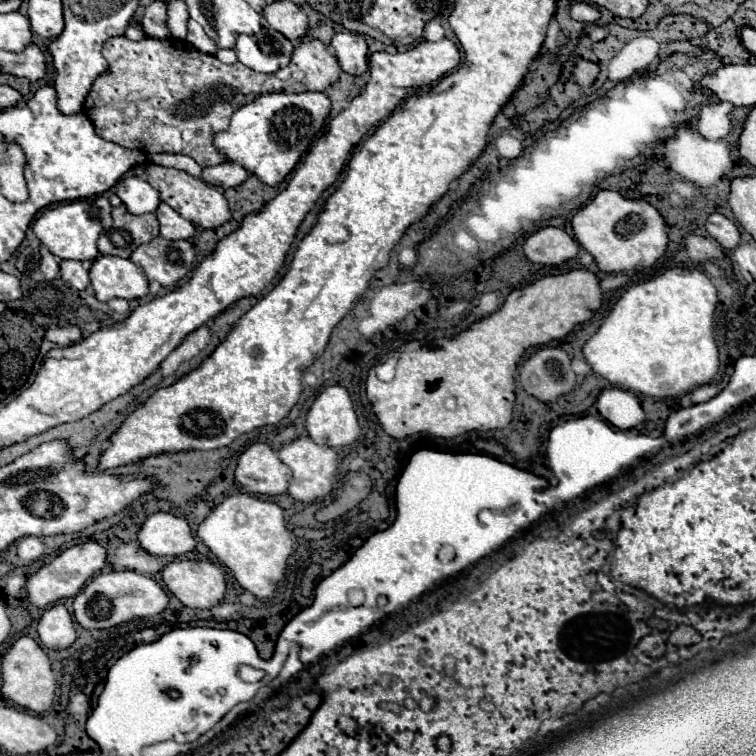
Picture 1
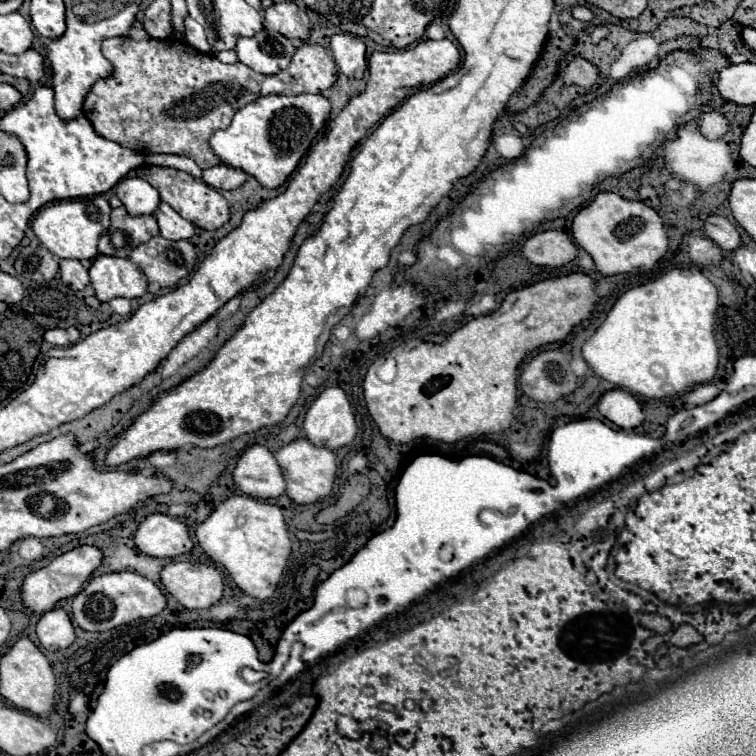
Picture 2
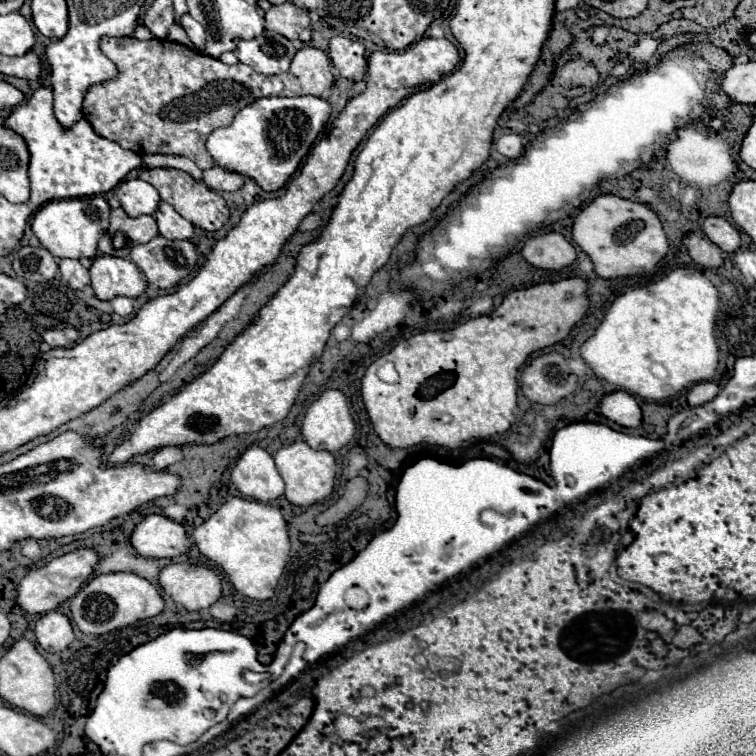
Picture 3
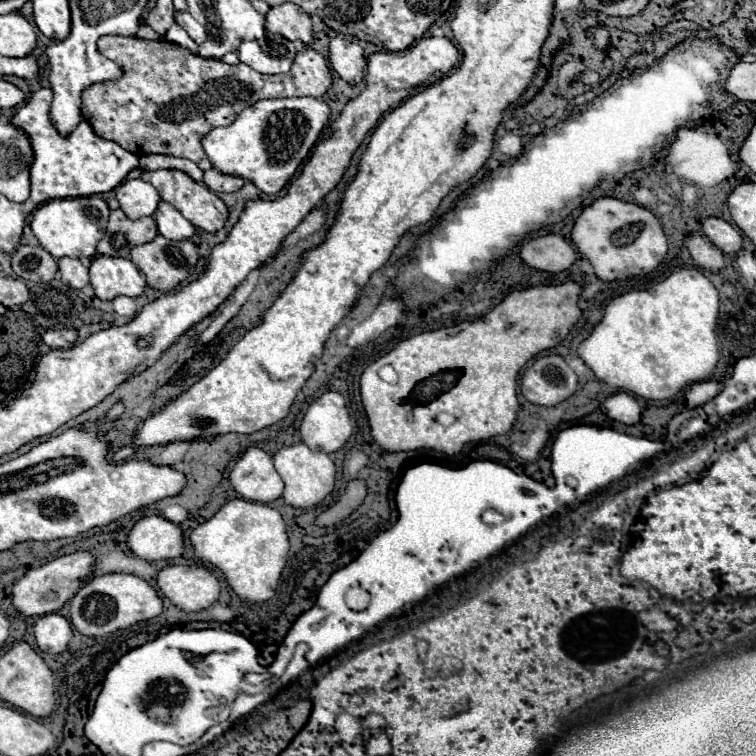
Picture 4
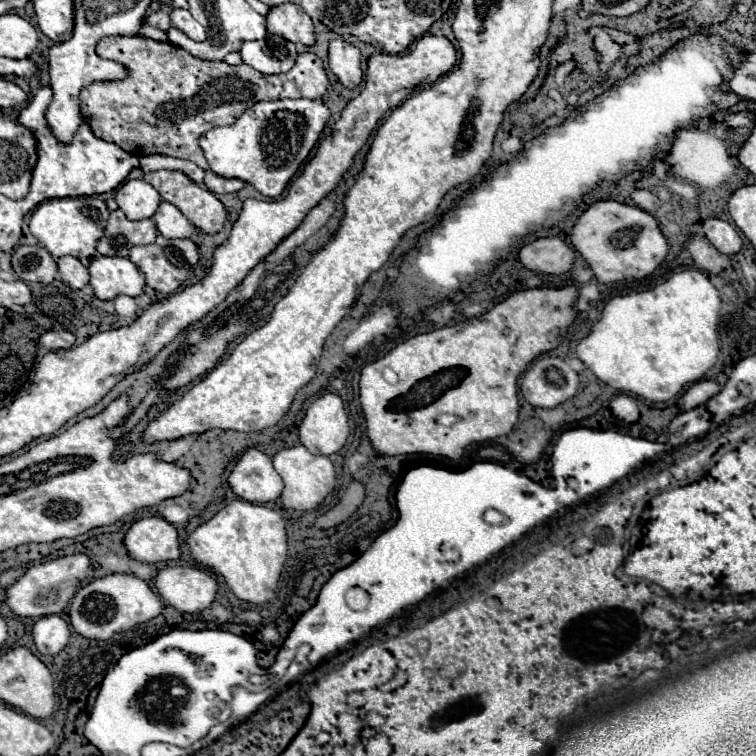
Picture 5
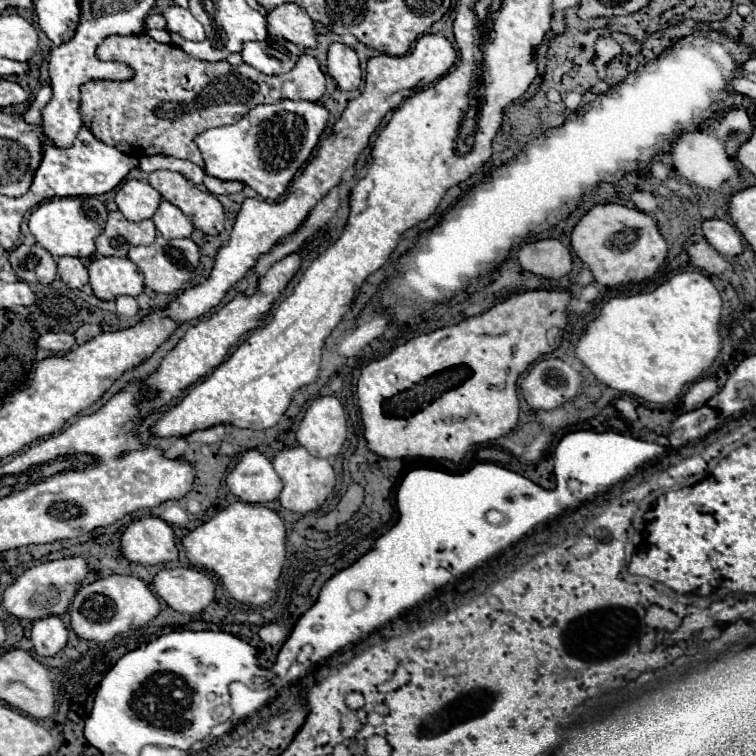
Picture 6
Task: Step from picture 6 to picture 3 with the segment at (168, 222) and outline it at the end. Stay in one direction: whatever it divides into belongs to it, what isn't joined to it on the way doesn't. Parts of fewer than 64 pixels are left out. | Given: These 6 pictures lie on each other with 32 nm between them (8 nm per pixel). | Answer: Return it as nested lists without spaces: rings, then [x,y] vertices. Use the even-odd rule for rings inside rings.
[[[160,202],[158,210],[154,212],[154,218],[158,222],[158,230],[168,240],[188,240],[194,236],[194,226],[184,220],[170,204]]]

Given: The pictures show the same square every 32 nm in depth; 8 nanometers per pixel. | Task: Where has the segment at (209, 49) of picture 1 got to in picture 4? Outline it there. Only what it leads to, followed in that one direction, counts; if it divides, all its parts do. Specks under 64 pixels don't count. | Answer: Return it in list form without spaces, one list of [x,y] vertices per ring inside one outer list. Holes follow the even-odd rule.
[[[178,12],[176,14],[176,22],[188,32],[188,36],[196,42],[196,44],[202,44],[206,40],[206,30],[202,24],[198,24],[188,12]]]

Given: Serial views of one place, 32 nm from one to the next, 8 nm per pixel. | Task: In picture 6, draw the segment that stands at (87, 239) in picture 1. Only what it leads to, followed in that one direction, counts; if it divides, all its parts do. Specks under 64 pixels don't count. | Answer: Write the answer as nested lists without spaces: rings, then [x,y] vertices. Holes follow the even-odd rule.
[[[52,198],[34,208],[28,218],[28,228],[42,248],[46,248],[54,258],[76,256],[90,258],[96,252],[94,240],[102,234],[106,226],[108,210],[98,198]]]

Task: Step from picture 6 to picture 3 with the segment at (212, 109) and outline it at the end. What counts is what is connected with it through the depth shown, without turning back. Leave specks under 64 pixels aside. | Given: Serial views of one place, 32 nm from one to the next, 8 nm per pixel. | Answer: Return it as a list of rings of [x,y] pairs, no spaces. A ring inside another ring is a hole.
[[[108,38],[100,40],[102,54],[112,60],[118,68],[118,76],[94,84],[86,96],[84,96],[84,118],[92,124],[94,132],[106,140],[118,142],[122,148],[128,148],[132,152],[144,152],[144,154],[176,154],[186,156],[198,164],[198,168],[206,170],[214,166],[212,156],[206,150],[206,138],[212,130],[224,128],[232,122],[232,116],[240,112],[240,108],[252,104],[258,98],[264,96],[302,96],[312,94],[320,96],[324,90],[328,90],[334,84],[334,64],[330,56],[314,46],[302,46],[296,56],[292,58],[290,70],[284,74],[258,74],[250,66],[238,62],[234,66],[228,66],[220,62],[218,58],[204,56],[194,48],[188,48],[184,44],[172,42],[172,40],[136,40],[136,38]]]

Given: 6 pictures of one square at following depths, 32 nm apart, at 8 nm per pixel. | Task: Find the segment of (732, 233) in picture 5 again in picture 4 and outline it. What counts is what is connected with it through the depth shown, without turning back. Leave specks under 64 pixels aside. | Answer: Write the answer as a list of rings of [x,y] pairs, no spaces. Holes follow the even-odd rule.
[[[706,218],[702,230],[710,238],[710,242],[726,254],[736,254],[742,248],[740,232],[722,218]]]

